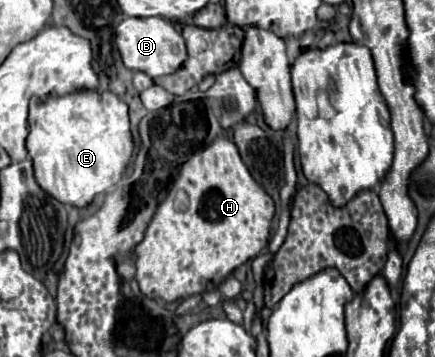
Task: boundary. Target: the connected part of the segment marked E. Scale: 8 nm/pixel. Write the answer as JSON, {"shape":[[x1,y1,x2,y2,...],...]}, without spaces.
{"shape":[[76,91,62,97,32,97,30,99,30,133,26,149,34,161,34,173,38,185,64,205,86,207,98,193,104,193,116,185,128,167,134,153,134,139,130,133,128,105,110,91]]}

